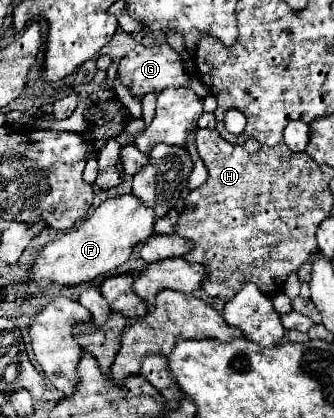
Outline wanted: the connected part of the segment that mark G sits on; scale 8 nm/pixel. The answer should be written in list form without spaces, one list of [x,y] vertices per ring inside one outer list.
[[[169,43],[151,45],[151,47],[137,45],[129,55],[125,55],[121,59],[119,77],[121,77],[123,85],[127,85],[135,97],[145,95],[147,91],[161,91],[167,87],[181,87],[181,85],[189,85],[199,97],[205,97],[209,93],[209,89],[199,79],[189,79],[189,75],[185,75],[183,65],[179,63],[179,55],[171,49]]]

